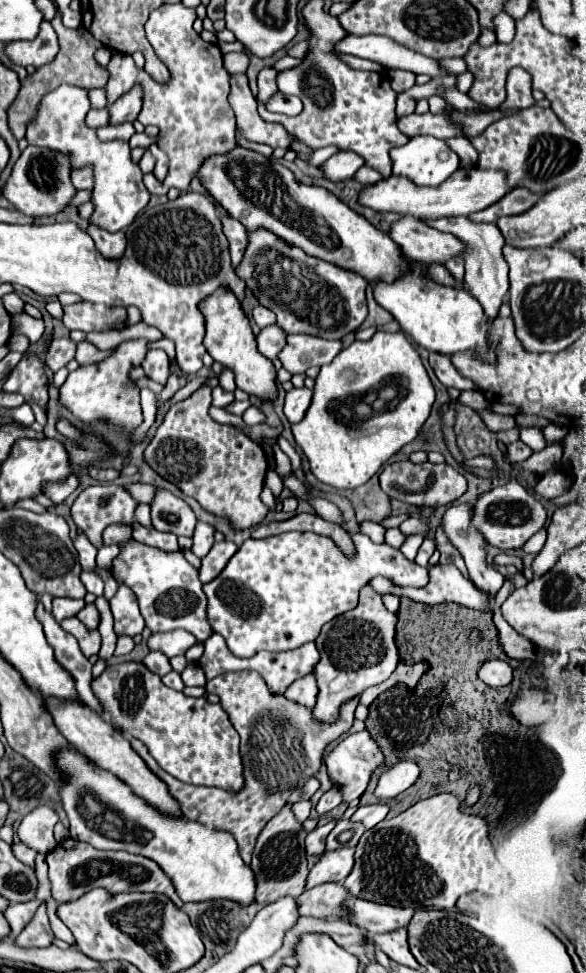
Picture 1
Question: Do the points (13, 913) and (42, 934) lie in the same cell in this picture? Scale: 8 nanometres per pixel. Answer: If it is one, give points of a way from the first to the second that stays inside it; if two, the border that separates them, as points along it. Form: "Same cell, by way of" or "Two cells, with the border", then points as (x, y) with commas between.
Two cells, with the border (14, 941), (18, 933), (21, 933), (22, 929), (25, 929), (26, 925), (30, 924), (38, 907), (45, 905)

